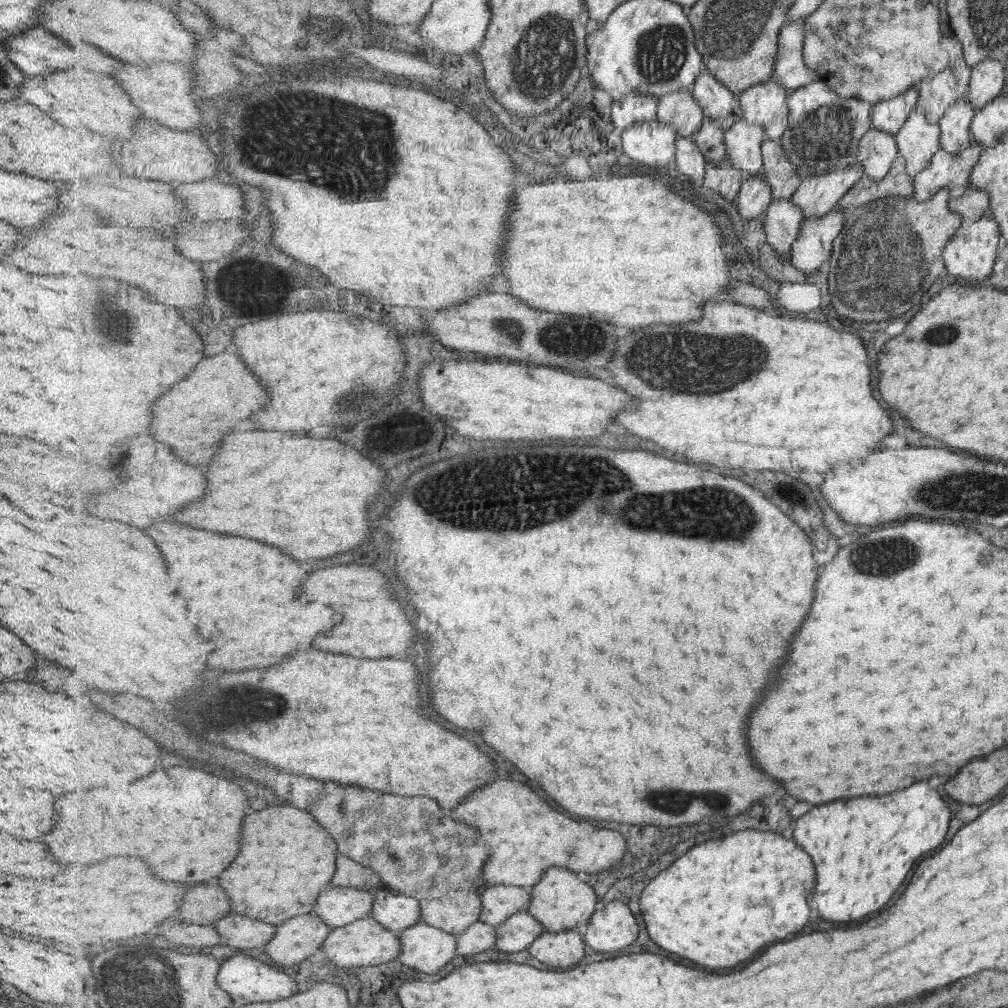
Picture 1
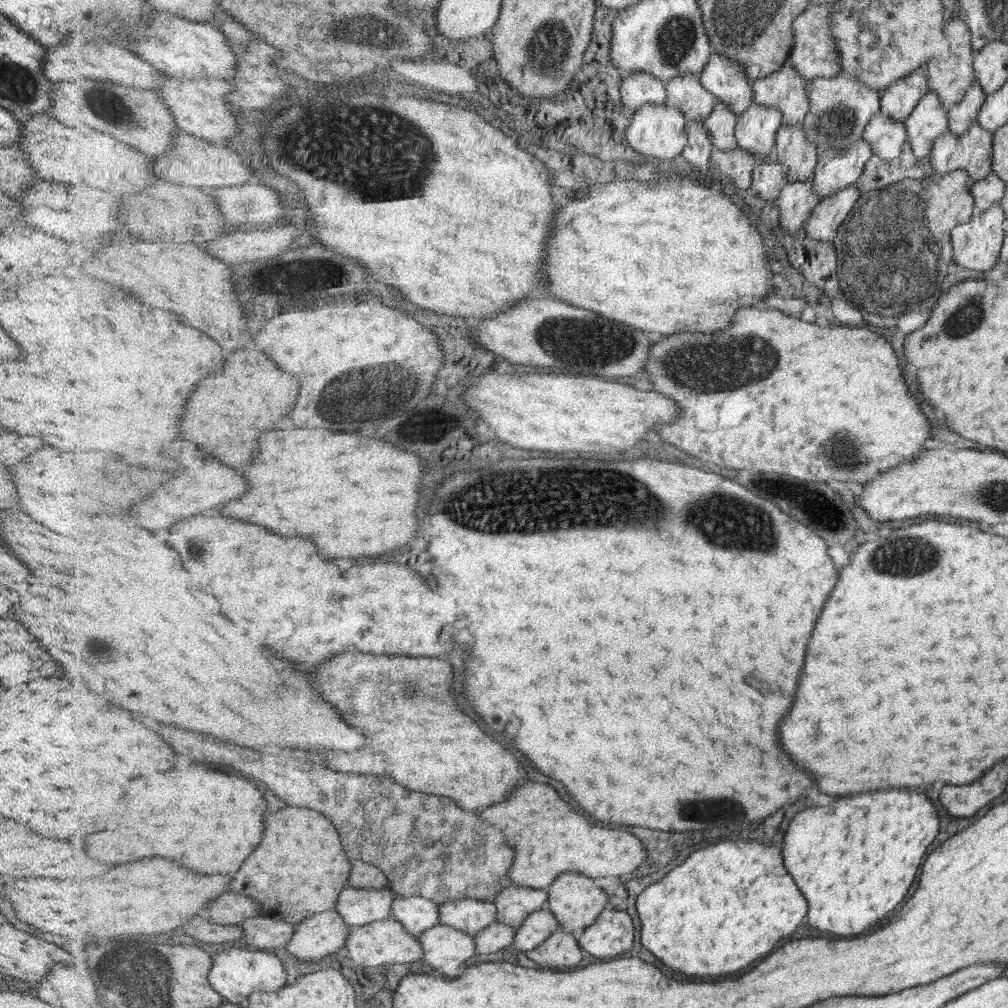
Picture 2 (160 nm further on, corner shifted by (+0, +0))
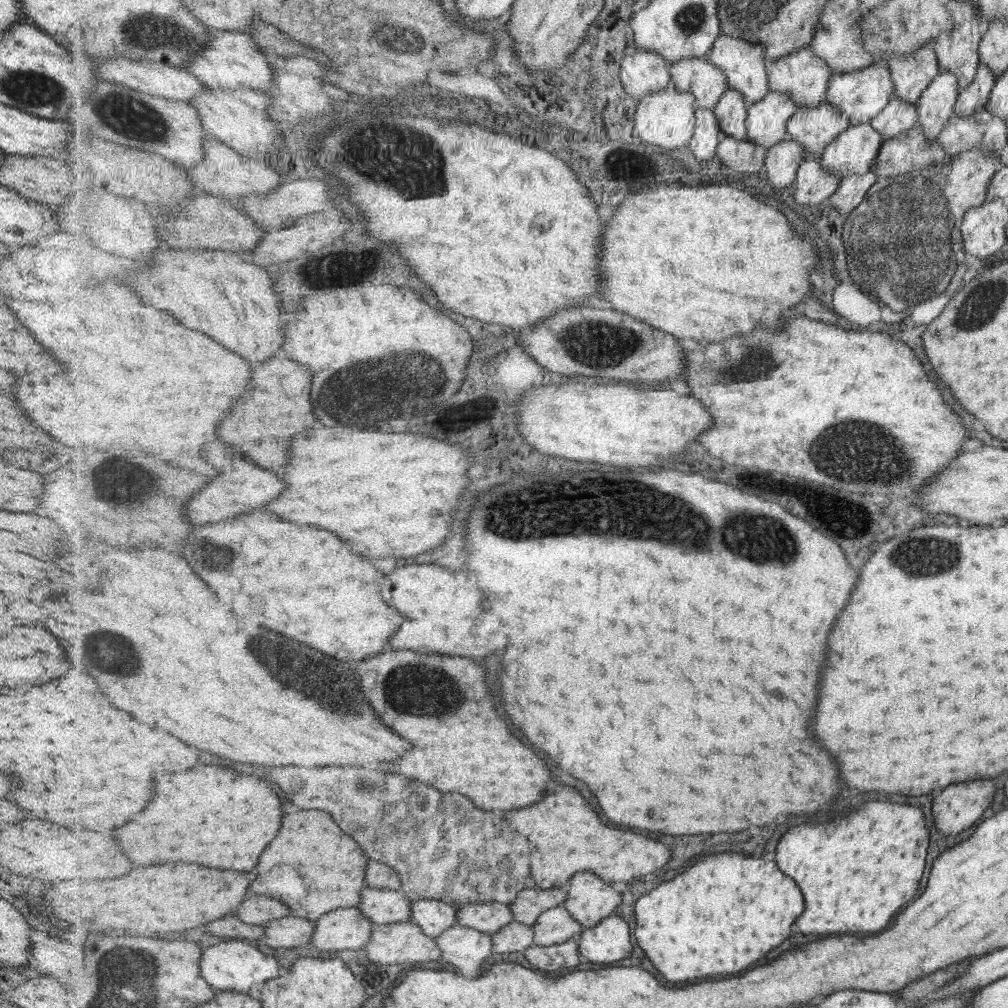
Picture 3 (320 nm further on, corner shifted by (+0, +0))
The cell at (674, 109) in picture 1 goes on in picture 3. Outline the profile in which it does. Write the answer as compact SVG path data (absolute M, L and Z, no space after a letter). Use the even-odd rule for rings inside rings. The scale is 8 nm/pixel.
M708 56L684 58L671 65L672 84L681 92L695 95L697 107L714 110L729 90L727 76Z

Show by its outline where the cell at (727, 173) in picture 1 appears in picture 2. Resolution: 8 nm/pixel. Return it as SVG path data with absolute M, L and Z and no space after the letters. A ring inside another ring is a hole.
M739 147L732 151L717 149L713 151L711 159L731 178L737 188L747 192L747 188L751 187L754 168L759 163L751 151Z

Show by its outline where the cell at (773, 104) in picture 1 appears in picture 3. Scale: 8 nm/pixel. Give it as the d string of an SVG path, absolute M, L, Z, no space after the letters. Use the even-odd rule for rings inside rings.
M810 45L795 53L788 54L776 61L768 62L769 86L771 92L789 94L797 104L797 110L801 108L816 108L827 102L829 82L834 76L833 70L824 58L821 58Z

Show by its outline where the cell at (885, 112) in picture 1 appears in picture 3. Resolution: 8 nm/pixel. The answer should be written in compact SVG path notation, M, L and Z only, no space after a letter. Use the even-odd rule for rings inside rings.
M929 41L908 55L886 53L886 62L895 82L895 98L917 104L919 95L939 73L934 43Z

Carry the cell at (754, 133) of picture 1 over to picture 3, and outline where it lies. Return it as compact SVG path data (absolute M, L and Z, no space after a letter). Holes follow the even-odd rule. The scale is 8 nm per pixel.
M770 92L766 98L751 104L748 108L749 116L746 124L749 131L748 140L768 149L785 141L788 138L789 119L797 112L797 104L793 102L789 94Z

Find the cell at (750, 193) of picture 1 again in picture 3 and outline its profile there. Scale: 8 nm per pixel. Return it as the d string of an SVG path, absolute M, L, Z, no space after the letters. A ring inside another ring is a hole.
M787 138L768 149L766 156L766 174L769 184L781 192L795 184L798 168L806 159L803 144Z

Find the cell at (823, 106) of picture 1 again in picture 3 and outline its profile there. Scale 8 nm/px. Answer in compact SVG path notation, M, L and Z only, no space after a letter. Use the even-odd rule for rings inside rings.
M888 62L875 63L853 73L834 74L829 82L827 103L850 118L850 126L871 122L895 96L895 82Z

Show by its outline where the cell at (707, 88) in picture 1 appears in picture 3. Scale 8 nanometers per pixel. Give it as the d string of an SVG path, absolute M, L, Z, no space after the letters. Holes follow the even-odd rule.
M721 34L715 41L709 58L727 76L729 89L739 90L741 94L745 95L748 105L760 102L771 92L765 46L751 44L747 39L741 37Z

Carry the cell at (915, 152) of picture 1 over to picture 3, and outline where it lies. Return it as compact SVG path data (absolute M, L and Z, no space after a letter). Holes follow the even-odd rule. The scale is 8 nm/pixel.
M939 72L917 100L917 122L925 139L936 140L949 117L954 114L957 78L951 72Z

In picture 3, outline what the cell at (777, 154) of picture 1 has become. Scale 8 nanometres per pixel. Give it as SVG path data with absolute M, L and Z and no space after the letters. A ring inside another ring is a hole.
M829 103L821 104L816 108L801 108L788 122L788 138L803 144L806 148L806 159L815 158L821 162L821 156L833 140L839 137L844 130L850 127L850 118Z

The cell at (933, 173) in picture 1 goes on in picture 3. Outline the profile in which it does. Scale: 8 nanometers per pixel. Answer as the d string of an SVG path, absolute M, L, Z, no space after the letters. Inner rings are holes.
M987 110L967 116L952 114L936 138L946 156L973 149L999 152L1006 146L1006 123Z

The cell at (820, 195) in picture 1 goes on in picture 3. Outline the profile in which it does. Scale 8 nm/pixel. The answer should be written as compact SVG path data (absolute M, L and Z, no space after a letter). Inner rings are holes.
M871 122L850 126L827 146L821 156L823 166L841 179L853 173L868 173L885 142L879 133Z

